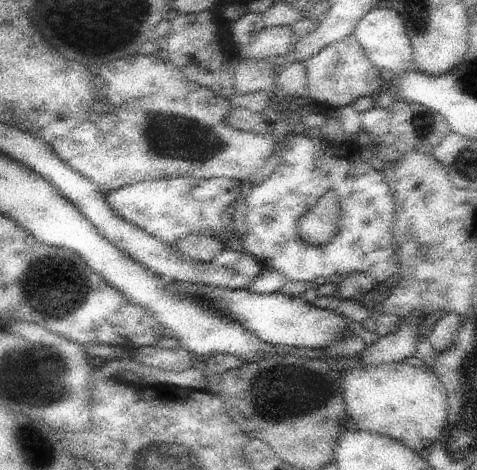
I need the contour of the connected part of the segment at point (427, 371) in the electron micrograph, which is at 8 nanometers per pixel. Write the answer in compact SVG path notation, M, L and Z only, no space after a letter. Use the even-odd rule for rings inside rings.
M386 362L366 368L358 367L350 369L341 382L344 382L341 391L351 426L366 432L392 436L393 439L400 440L402 444L406 444L416 452L430 447L448 422L449 402L446 387L432 367L422 362L417 365L410 365L408 362Z

